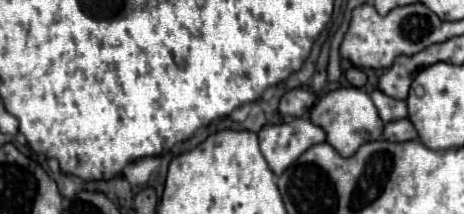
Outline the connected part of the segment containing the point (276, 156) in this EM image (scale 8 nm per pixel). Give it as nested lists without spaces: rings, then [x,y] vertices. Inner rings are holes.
[[[292,118],[284,124],[268,124],[258,132],[260,150],[276,176],[280,176],[302,152],[324,142],[326,134],[308,118]]]

